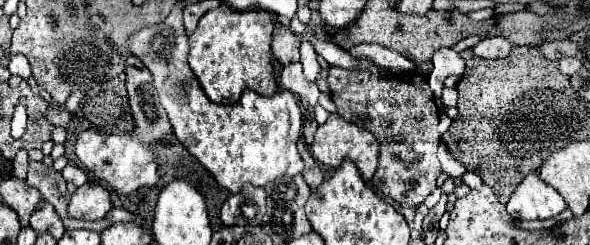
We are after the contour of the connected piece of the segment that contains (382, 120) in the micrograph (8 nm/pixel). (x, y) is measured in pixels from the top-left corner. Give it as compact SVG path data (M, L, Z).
M332 66L328 84L336 102L336 112L344 120L372 132L380 142L380 162L372 186L400 206L420 206L424 198L436 190L436 178L440 174L440 162L436 158L440 146L440 136L436 132L438 108L428 80L418 72L380 76L376 70L362 72Z

